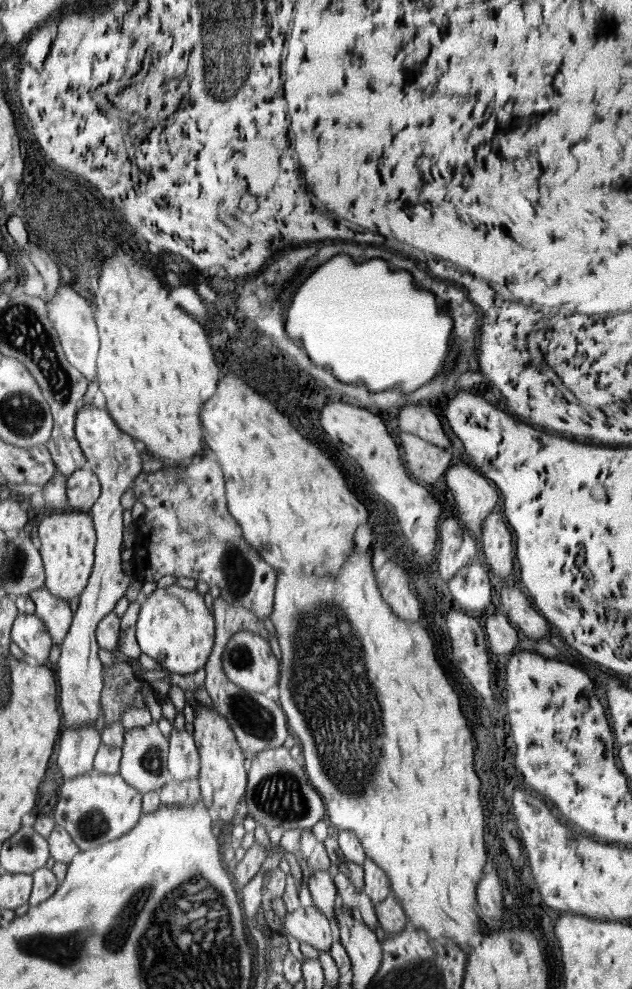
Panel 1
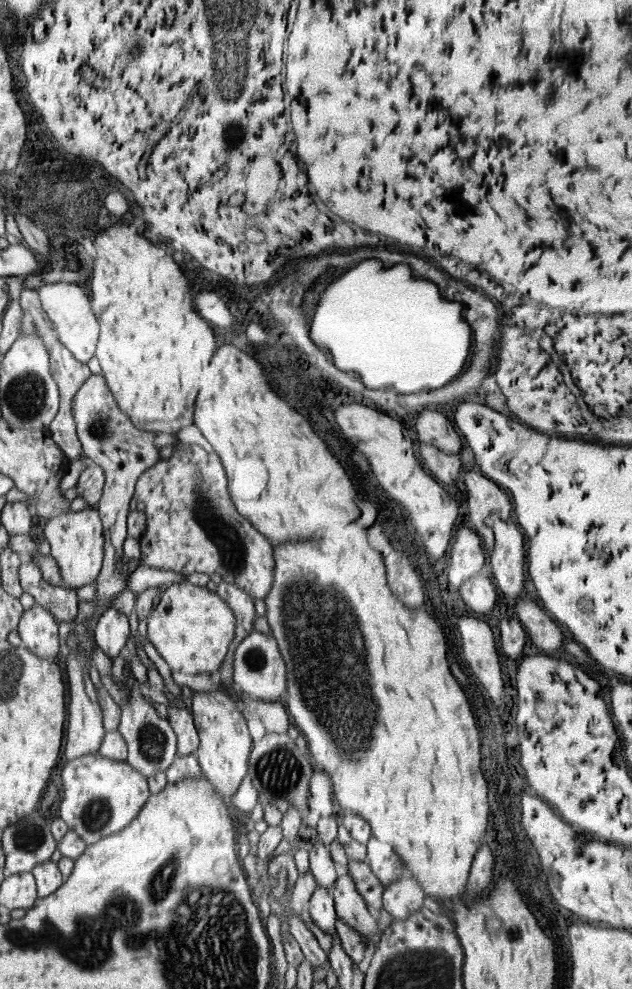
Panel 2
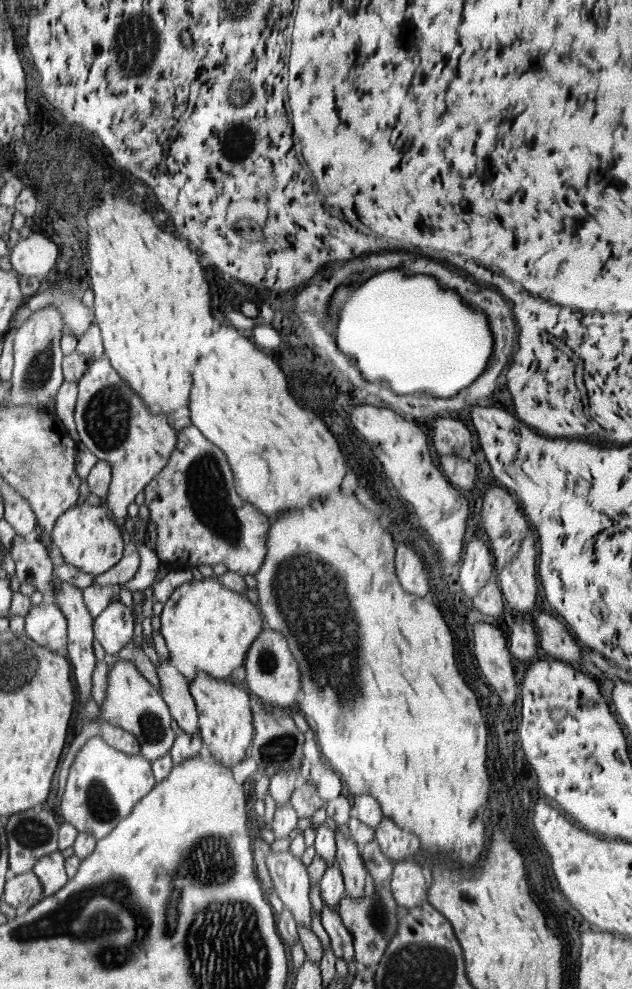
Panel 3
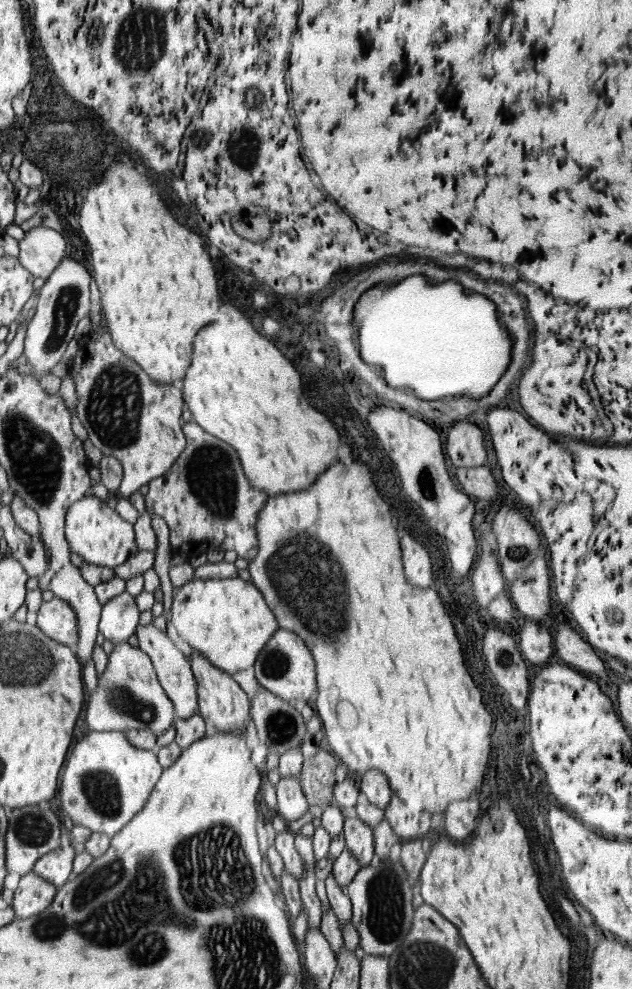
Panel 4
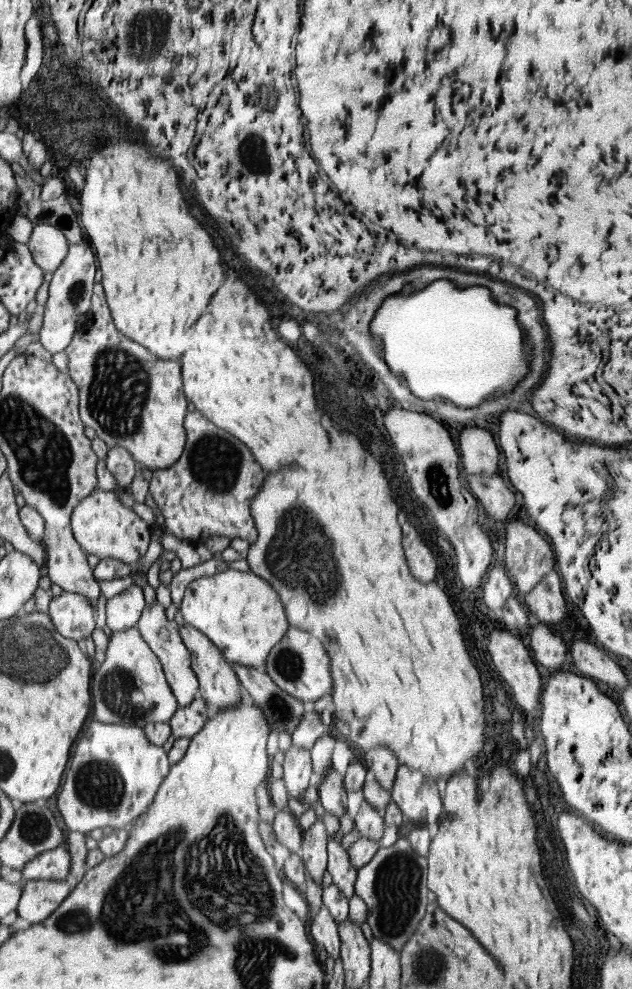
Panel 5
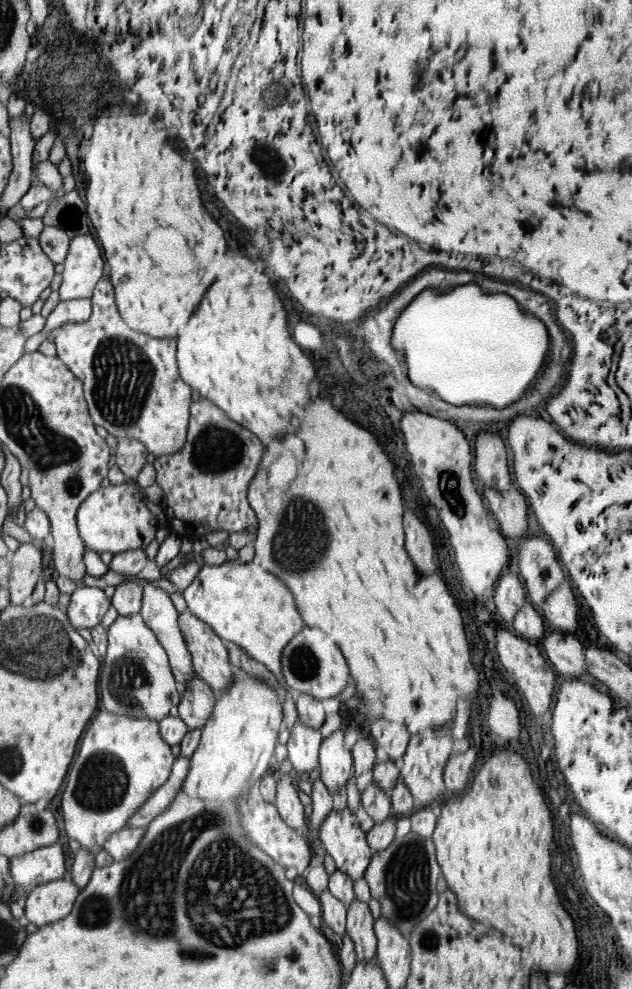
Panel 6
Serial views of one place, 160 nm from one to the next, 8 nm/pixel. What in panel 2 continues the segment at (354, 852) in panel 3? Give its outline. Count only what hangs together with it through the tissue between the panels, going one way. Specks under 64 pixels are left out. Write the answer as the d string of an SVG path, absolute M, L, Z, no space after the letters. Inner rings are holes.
M346 869L339 870L341 870L341 875L337 877L330 890L337 915L351 929L358 931L365 938L365 943L370 946L378 932L376 921L368 913L367 904L356 890L352 875Z

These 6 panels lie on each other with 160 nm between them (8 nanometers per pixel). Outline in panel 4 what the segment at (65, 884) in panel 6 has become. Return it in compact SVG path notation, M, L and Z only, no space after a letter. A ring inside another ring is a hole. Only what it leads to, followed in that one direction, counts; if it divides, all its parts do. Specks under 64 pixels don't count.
M33 871L22 876L12 903L17 918L30 918L42 914L52 904L57 889Z

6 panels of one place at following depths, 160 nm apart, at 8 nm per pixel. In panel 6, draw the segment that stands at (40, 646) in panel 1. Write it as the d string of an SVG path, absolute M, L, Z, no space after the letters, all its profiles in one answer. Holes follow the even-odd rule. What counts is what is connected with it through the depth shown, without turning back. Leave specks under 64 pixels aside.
M84 584L77 586L65 611L70 622L69 630L91 629L102 622L109 608L111 608L111 598L106 596L104 589Z

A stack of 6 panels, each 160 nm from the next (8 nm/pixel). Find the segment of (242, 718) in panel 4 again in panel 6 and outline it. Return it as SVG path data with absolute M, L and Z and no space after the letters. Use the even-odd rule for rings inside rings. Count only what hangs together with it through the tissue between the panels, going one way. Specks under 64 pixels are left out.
M188 608L179 614L179 627L190 651L196 676L206 681L219 696L233 681L235 673L224 641Z

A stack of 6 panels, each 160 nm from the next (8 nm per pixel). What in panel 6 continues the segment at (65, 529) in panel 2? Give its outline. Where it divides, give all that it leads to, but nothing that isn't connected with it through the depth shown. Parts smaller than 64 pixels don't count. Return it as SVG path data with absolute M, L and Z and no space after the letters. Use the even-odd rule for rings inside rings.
M127 480L121 485L99 487L89 494L77 510L79 535L86 548L99 554L110 552L114 555L128 550L145 550L156 538L159 521L146 507L142 494L142 488L134 480Z

